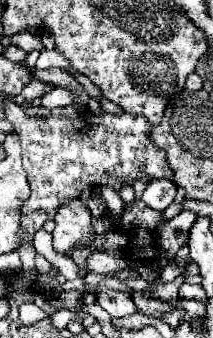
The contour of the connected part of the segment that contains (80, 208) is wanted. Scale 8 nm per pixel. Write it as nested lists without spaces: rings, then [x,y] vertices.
[[[71,200],[61,206],[55,216],[53,248],[59,254],[71,252],[75,246],[89,246],[93,242],[91,212],[81,200]]]

